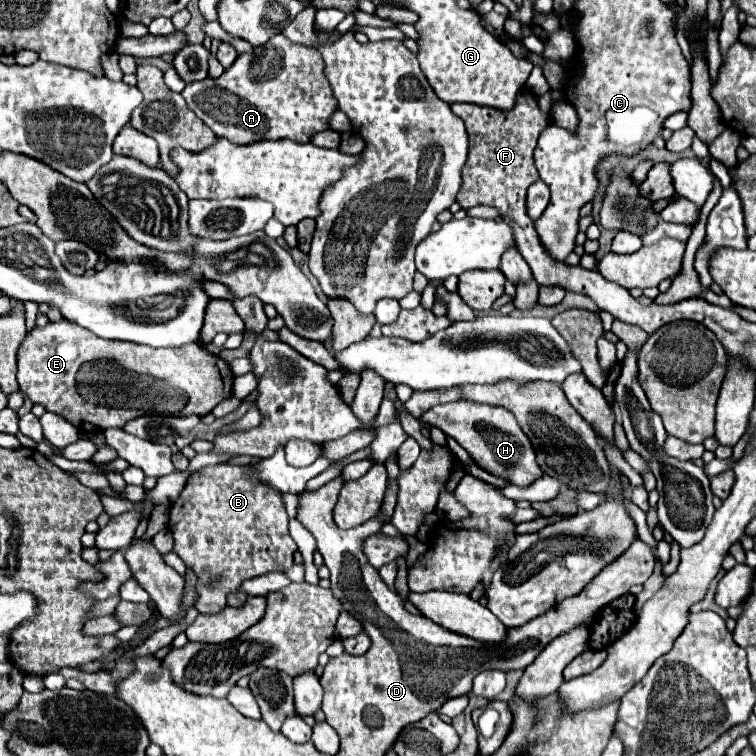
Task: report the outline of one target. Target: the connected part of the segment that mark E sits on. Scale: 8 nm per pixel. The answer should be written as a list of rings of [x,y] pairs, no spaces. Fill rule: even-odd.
[[[63,318],[27,332],[17,352],[17,382],[29,400],[63,416],[79,432],[93,434],[105,428],[123,428],[129,420],[145,414],[205,416],[231,396],[233,372],[225,360],[207,354],[199,344],[157,350],[103,340]]]

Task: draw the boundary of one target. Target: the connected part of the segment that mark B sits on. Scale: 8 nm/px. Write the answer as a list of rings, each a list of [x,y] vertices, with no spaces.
[[[229,464],[205,466],[199,474],[193,474],[187,480],[185,490],[179,494],[179,500],[169,510],[169,530],[175,538],[173,552],[179,554],[179,558],[199,576],[199,600],[195,602],[195,606],[201,614],[211,614],[223,608],[225,596],[239,590],[243,580],[289,568],[293,564],[293,552],[297,550],[297,544],[289,534],[289,516],[279,490],[249,480],[243,474],[241,466]]]

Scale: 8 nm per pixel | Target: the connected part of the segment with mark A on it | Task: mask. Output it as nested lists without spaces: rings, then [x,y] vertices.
[[[275,34],[265,46],[255,48],[253,54],[241,54],[219,78],[187,84],[183,98],[217,136],[235,144],[279,138],[309,142],[315,132],[327,128],[331,114],[337,110],[327,78],[323,76],[319,52],[291,44],[281,34]]]

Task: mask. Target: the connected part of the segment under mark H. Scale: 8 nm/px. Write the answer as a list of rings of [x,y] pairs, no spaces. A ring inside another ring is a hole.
[[[459,400],[429,408],[419,416],[419,422],[423,426],[441,428],[447,436],[453,436],[469,452],[475,464],[497,476],[507,478],[511,484],[527,486],[537,478],[541,478],[541,468],[535,462],[535,452],[531,448],[531,442],[527,440],[517,420],[511,416],[511,412],[505,412],[505,408]]]

